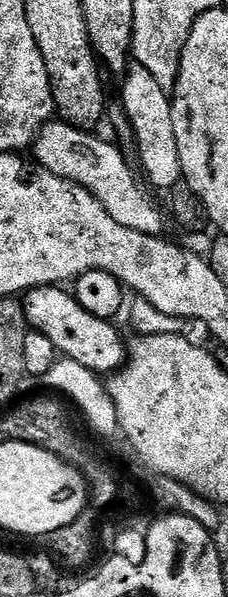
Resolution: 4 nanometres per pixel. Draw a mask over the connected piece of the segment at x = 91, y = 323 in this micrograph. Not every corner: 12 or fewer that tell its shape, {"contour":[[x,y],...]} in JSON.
{"contour":[[33,288],[27,323],[60,357],[96,374],[124,367],[128,345],[111,320],[70,291]]}

